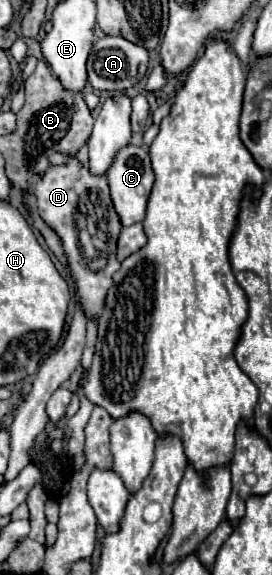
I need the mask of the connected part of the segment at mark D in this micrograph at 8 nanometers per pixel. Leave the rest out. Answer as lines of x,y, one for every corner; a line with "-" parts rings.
70,158
66,166
50,166
46,170
36,186
36,198
40,216
62,238
86,314
98,318
106,292
110,290
112,274
120,266
116,260
116,240
122,224
110,202
106,176
92,176
76,158

